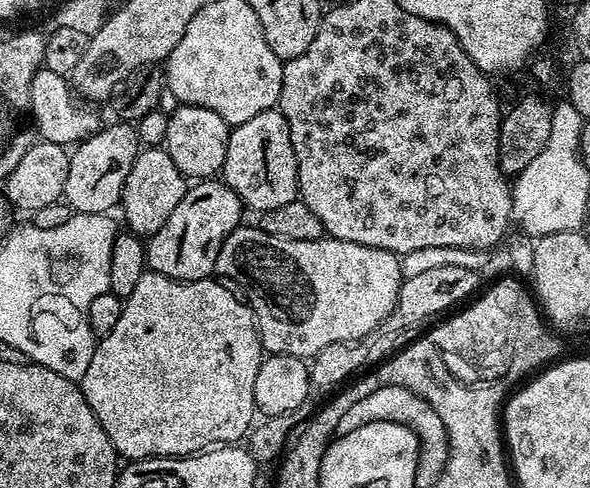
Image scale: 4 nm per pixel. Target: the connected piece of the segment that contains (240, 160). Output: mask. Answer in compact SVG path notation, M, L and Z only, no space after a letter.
M280 109L264 110L259 112L259 116L251 116L251 120L230 129L227 156L220 177L248 209L250 206L256 212L280 208L299 198L295 148L291 144L287 120Z

